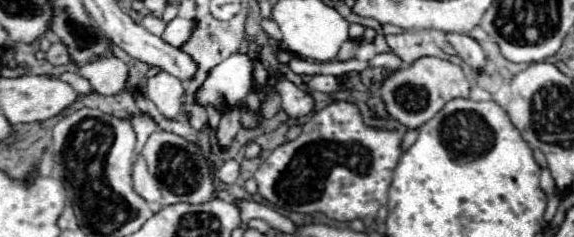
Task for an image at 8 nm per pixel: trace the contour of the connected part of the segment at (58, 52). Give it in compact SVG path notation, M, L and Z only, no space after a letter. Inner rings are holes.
M55 41L55 43L51 45L51 49L47 51L45 59L47 59L51 65L65 65L65 63L69 63L69 55L67 55L65 45L63 45L61 41Z

